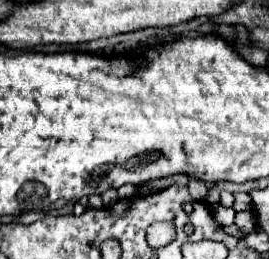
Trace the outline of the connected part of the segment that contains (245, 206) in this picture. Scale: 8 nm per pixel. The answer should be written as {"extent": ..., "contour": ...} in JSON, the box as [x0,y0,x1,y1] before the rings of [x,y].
{"extent":[233,193,252,211],"contour":[[[234,193],[234,206],[233,209],[238,211],[251,210],[252,209],[252,200],[248,193]]]}

